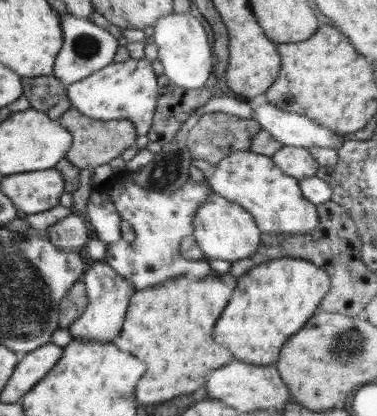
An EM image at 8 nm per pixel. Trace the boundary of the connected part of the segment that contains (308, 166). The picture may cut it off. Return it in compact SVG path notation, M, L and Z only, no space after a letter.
M285 145L271 158L275 166L283 173L299 180L316 176L317 170L320 168L318 162L304 147Z

